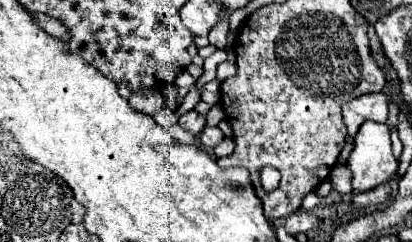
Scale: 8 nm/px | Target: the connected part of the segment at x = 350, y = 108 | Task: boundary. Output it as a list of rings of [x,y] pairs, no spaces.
[[[384,92],[362,94],[362,96],[342,104],[342,116],[344,116],[344,122],[348,128],[348,136],[350,136],[350,142],[346,144],[346,148],[340,154],[340,158],[346,160],[354,148],[354,136],[366,120],[386,122],[386,118],[388,118],[388,96]]]

